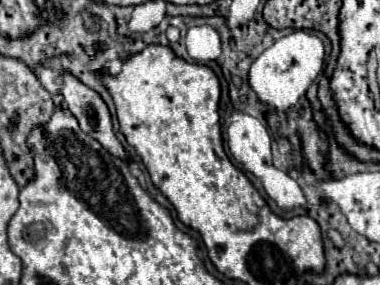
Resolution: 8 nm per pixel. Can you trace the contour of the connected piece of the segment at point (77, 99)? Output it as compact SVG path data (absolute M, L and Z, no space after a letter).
M63 73L61 79L63 79L63 91L61 91L63 103L77 117L81 129L89 137L97 139L111 155L127 161L127 153L115 137L109 109L105 101L99 97L99 93L83 85L71 73Z

